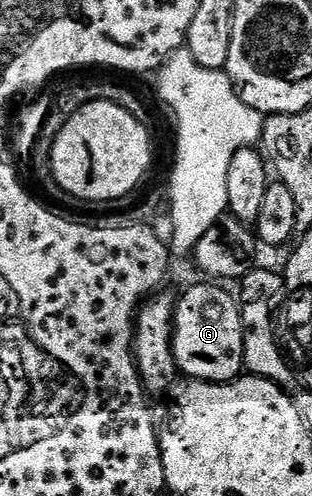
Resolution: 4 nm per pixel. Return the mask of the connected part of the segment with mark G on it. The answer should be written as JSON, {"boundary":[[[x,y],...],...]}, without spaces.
{"boundary":[[[213,284],[217,286],[193,286],[180,299],[175,302],[175,309],[173,311],[173,358],[177,361],[177,369],[184,377],[189,380],[196,380],[199,382],[232,382],[234,378],[242,373],[245,357],[243,356],[243,324],[241,323],[241,308],[236,297],[233,298],[224,290],[224,285]]]}

